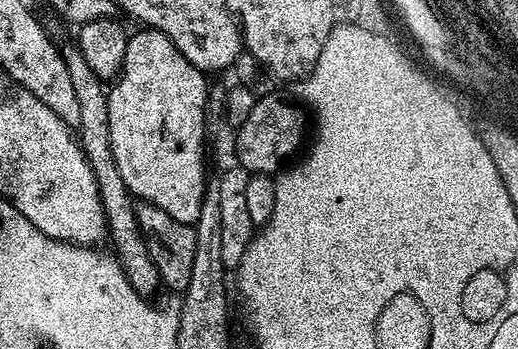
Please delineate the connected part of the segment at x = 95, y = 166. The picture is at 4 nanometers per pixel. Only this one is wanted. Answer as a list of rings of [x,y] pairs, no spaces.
[[[63,45],[61,51],[64,64],[68,68],[68,76],[72,76],[72,88],[76,95],[76,101],[80,103],[80,124],[76,130],[85,158],[93,170],[93,175],[96,176],[97,190],[100,192],[101,206],[105,212],[109,241],[112,240],[119,265],[125,272],[129,283],[132,284],[133,290],[145,298],[152,296],[150,294],[161,287],[161,278],[147,252],[145,237],[139,231],[139,224],[136,220],[133,199],[124,180],[120,177],[119,168],[116,166],[116,160],[112,154],[108,129],[107,87],[104,85],[103,79],[98,78],[96,72],[92,72],[92,68],[88,68],[88,60],[84,60],[77,45]]]

